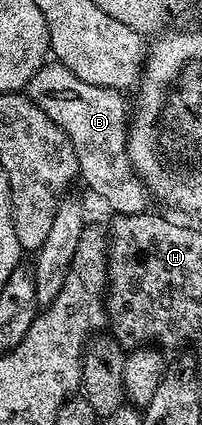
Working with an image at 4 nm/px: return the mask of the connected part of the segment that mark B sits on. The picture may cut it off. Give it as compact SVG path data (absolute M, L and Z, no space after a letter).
M48 61L33 73L26 94L70 137L80 166L79 178L102 202L109 203L116 215L142 215L149 210L150 192L130 161L130 114L121 92L90 85L60 63Z

